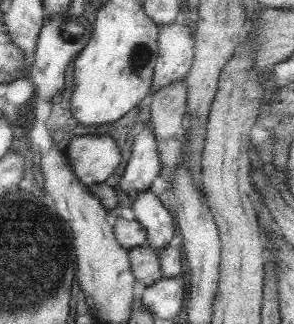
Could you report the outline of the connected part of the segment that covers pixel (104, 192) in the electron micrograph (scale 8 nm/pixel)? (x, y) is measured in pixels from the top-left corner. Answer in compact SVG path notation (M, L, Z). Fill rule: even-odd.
M81 135L71 138L63 147L69 167L77 181L85 186L86 190L96 197L101 205L107 209L113 209L117 205L117 195L110 182L113 171L119 163L119 148L108 135Z

